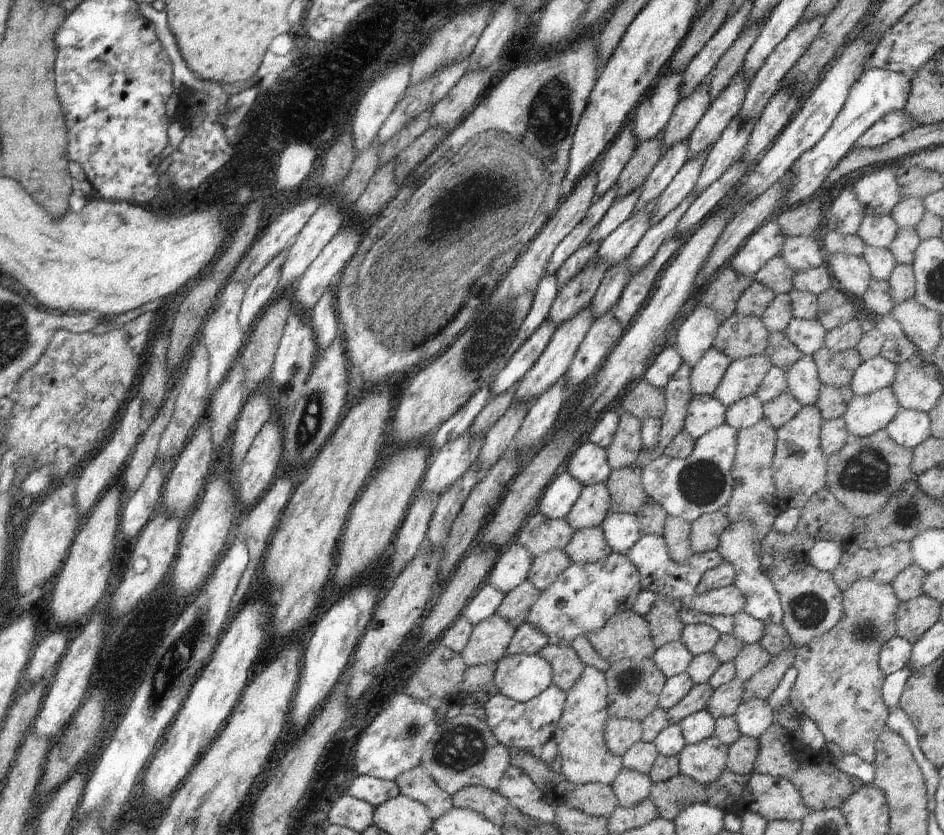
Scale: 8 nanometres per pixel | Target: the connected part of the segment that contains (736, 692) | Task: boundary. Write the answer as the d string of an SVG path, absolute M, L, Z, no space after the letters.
M734 678L730 682L713 689L705 708L715 719L732 716L738 710L744 696L744 684Z

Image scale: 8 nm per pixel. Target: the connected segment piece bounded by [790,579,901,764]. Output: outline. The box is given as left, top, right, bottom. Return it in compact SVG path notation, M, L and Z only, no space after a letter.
M857 580L843 592L843 617L838 624L826 634L810 640L810 644L797 647L794 657L797 679L790 690L791 706L798 715L810 718L827 742L842 748L844 754L859 756L870 764L876 760L876 740L887 727L889 715L882 694L887 675L878 666L878 654L888 640L896 637L896 610L900 604L891 584Z

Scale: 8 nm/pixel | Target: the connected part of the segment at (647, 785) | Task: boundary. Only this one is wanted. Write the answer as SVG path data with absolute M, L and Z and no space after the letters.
M623 767L610 785L620 807L634 808L650 796L653 782L648 775Z

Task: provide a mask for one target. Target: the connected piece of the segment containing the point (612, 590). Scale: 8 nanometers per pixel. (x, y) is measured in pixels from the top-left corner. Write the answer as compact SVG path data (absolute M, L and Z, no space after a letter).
M610 553L598 562L571 564L536 600L527 622L548 636L547 644L570 645L578 636L598 632L621 610L630 610L642 592L638 568L622 553Z

